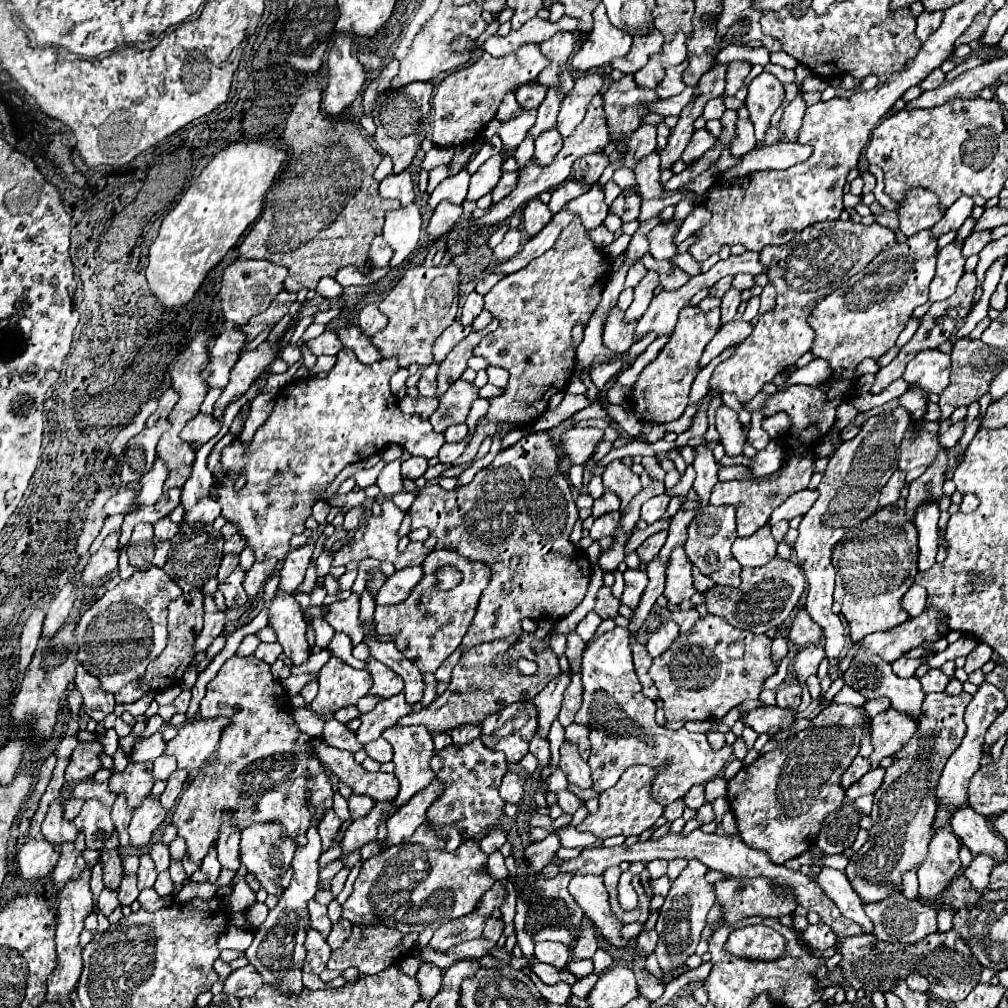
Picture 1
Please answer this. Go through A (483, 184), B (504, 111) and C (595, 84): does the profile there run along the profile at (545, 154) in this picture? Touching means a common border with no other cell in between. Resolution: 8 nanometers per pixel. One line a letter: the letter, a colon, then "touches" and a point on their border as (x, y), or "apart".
A: apart
B: apart
C: touches (559, 133)

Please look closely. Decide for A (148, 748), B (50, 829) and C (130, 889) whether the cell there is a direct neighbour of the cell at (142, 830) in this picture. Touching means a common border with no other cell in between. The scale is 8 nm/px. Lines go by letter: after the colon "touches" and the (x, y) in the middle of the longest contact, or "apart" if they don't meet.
A: apart
B: apart
C: apart

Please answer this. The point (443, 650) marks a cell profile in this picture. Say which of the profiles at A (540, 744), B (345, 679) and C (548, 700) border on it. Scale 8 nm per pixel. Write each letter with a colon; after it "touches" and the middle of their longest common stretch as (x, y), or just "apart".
A: apart
B: apart
C: apart

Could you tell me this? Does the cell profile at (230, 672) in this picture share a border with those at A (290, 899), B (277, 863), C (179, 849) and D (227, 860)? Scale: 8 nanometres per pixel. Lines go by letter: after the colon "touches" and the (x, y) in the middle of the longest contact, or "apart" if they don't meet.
A: touches (308, 829)
B: touches (277, 825)
C: touches (184, 842)
D: touches (222, 825)

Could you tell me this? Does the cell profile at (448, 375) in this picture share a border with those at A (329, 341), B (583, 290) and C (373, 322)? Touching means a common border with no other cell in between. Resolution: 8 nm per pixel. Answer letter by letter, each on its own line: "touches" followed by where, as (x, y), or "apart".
A: apart
B: touches (486, 334)
C: apart

